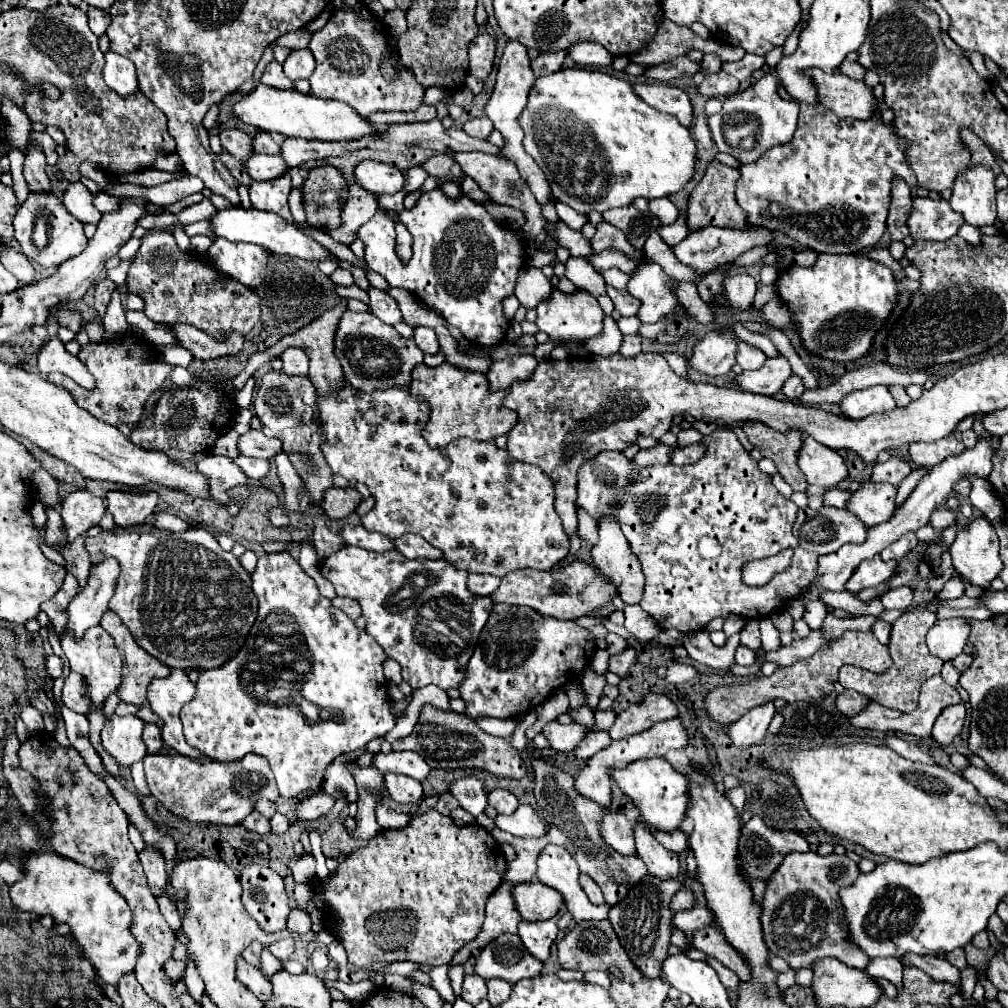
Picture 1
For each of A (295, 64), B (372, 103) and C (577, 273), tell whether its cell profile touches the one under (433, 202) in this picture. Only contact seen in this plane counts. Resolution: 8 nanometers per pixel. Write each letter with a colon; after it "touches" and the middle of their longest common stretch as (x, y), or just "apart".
A: apart
B: apart
C: apart

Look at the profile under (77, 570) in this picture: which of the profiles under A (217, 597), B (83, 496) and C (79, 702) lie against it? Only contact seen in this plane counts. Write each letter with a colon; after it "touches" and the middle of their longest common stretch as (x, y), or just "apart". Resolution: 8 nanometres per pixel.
A: touches (86, 550)
B: touches (77, 537)
C: apart

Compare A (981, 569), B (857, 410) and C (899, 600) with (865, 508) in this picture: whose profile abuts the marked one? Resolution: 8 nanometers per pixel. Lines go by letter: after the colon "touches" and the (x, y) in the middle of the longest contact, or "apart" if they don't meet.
A: apart
B: apart
C: apart

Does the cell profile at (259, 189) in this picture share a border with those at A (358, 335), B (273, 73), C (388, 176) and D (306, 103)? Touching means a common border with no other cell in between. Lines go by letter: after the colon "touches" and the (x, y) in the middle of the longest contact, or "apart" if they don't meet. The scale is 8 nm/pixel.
A: apart
B: apart
C: apart
D: apart

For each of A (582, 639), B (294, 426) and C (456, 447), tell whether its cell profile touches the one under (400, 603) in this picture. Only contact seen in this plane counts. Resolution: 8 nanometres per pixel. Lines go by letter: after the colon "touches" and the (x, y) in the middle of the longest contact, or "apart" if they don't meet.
A: touches (474, 646)
B: apart
C: touches (455, 565)

